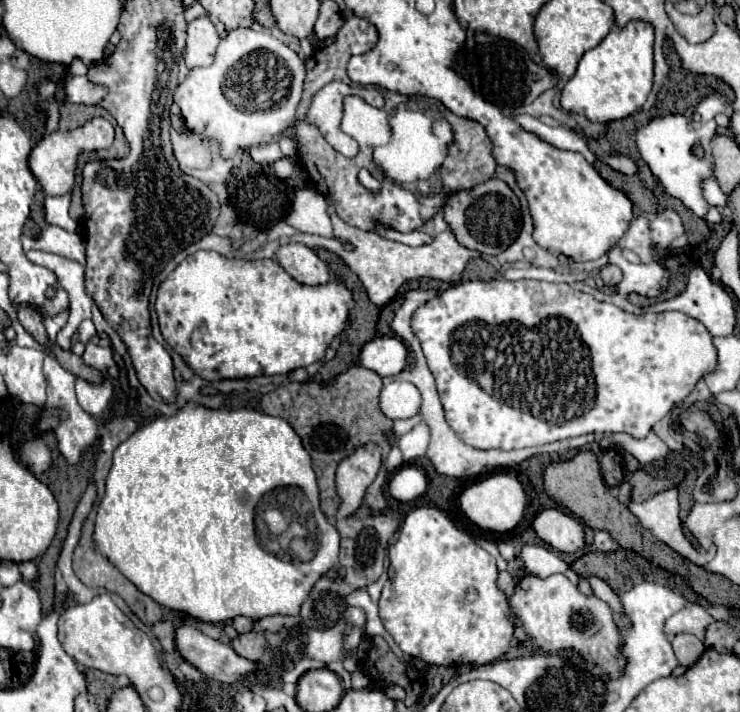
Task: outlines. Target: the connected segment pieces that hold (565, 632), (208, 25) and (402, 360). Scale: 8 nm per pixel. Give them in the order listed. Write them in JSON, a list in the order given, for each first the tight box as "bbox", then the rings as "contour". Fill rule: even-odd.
[{"bbox":[510,573,620,677],"contour":[[[532,573],[524,575],[510,597],[510,609],[542,651],[574,649],[584,659],[604,667],[610,677],[618,673],[620,651],[616,645],[620,645],[620,635],[616,633],[612,609],[594,595],[582,595],[566,575],[552,575],[546,579]]]},{"bbox":[186,17,220,67],"contour":[[[198,17],[188,25],[188,39],[186,39],[186,67],[208,67],[214,61],[216,47],[220,37],[208,17]]]},{"bbox":[360,335,408,377],"contour":[[[384,335],[376,337],[370,343],[364,345],[360,353],[360,363],[378,373],[380,377],[392,377],[398,375],[408,361],[408,347],[400,337]]]}]

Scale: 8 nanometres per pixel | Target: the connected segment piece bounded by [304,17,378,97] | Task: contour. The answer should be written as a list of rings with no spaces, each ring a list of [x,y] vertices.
[[[348,17],[340,29],[340,33],[336,35],[336,39],[326,45],[324,49],[320,49],[316,55],[314,55],[314,63],[312,59],[308,59],[306,63],[306,81],[304,81],[304,97],[312,97],[314,91],[318,91],[320,87],[324,87],[326,83],[330,81],[344,81],[344,83],[350,83],[348,75],[346,75],[346,63],[350,59],[350,53],[364,53],[364,51],[370,51],[374,45],[378,43],[378,31],[376,27],[366,21],[366,19],[360,19],[360,17]]]

